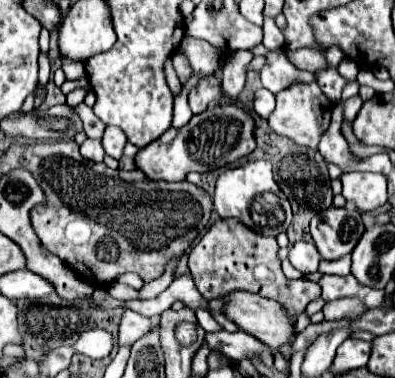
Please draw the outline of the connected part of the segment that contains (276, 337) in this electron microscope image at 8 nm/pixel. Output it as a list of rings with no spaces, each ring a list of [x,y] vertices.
[[[248,291],[226,295],[224,315],[270,349],[280,349],[294,337],[294,321],[284,313],[284,307]]]

